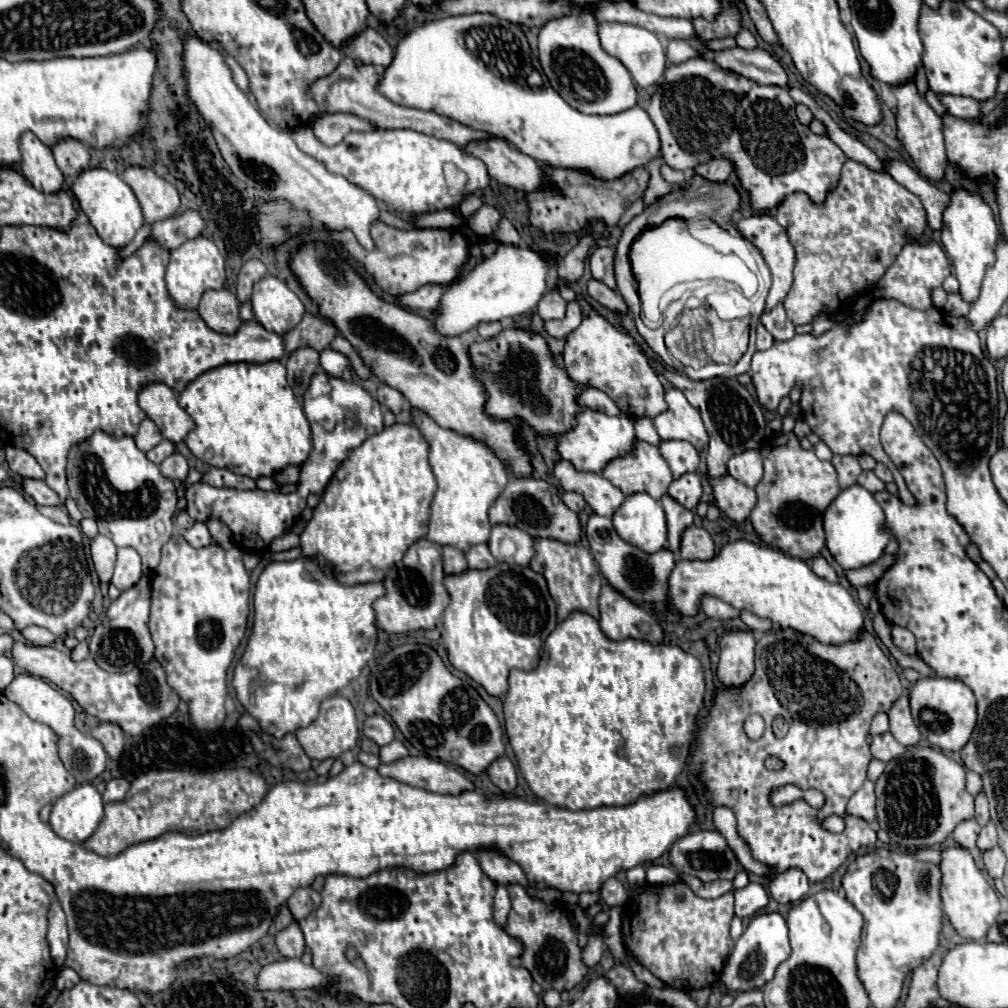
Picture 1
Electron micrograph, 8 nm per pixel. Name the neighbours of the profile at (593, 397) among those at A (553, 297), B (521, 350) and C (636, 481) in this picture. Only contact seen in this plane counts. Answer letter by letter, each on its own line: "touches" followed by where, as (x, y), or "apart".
A: apart
B: touches (579, 397)
C: apart

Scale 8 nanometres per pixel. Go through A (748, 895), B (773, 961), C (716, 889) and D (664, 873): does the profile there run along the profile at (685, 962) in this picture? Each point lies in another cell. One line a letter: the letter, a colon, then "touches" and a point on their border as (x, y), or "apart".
A: touches (734, 903)
B: touches (725, 961)
C: touches (702, 896)
D: touches (664, 884)

